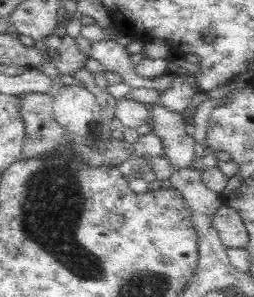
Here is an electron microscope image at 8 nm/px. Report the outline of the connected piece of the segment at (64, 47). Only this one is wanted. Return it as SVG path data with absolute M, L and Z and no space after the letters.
M56 34L48 35L42 39L47 45L50 52L57 55L59 60L55 63L55 67L61 75L72 75L80 72L84 67L84 61L88 59L84 53L80 52L79 42L66 34L60 38Z

